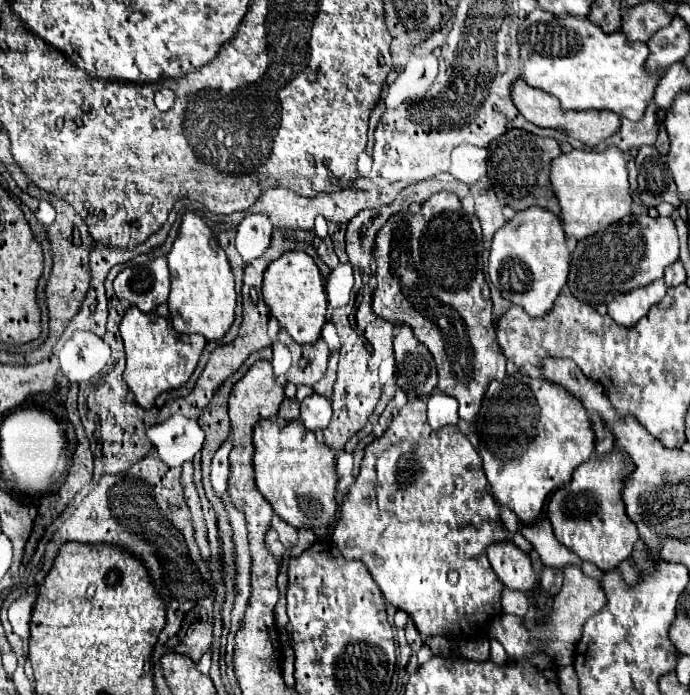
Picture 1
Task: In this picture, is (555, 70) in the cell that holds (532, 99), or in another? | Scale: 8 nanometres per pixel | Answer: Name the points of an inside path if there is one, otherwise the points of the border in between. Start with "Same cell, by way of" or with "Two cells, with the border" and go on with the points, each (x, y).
Two cells, with the border (520, 79), (525, 81), (530, 87), (555, 96), (566, 111), (610, 110), (620, 117)

